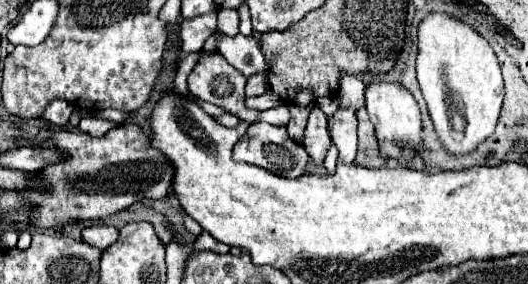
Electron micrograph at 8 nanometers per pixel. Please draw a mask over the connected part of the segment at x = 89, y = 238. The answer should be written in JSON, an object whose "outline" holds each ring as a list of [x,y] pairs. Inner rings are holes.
{"outline":[[[89,225],[83,229],[81,233],[81,239],[83,243],[87,245],[93,245],[97,249],[107,249],[111,243],[115,243],[117,239],[117,229],[115,227],[109,227],[109,225]]]}

